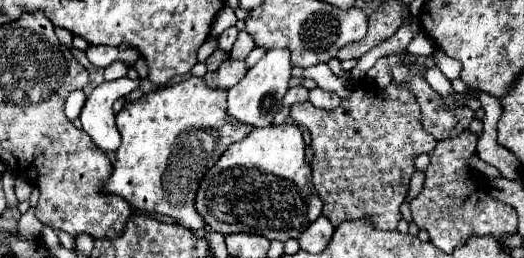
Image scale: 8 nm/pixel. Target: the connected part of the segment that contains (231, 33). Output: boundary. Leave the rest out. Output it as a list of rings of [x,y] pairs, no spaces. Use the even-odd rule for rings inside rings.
[[[231,26],[231,28],[227,28],[221,36],[217,36],[217,44],[219,44],[219,48],[221,50],[225,50],[225,52],[229,52],[231,50],[231,46],[233,46],[233,42],[235,42],[235,38],[237,38],[237,28],[235,26]]]

